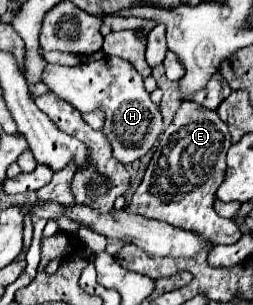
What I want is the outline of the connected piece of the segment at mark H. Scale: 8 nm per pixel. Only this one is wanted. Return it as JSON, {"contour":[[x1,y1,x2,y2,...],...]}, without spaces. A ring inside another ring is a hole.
{"contour":[[103,57,79,67,47,65,43,83,49,85,51,93,71,103,79,111,95,111,99,107,105,109,103,131,113,147,113,157,123,165,141,159,163,133,165,125,161,111,145,91,143,77,133,69,129,61,121,57]]}

